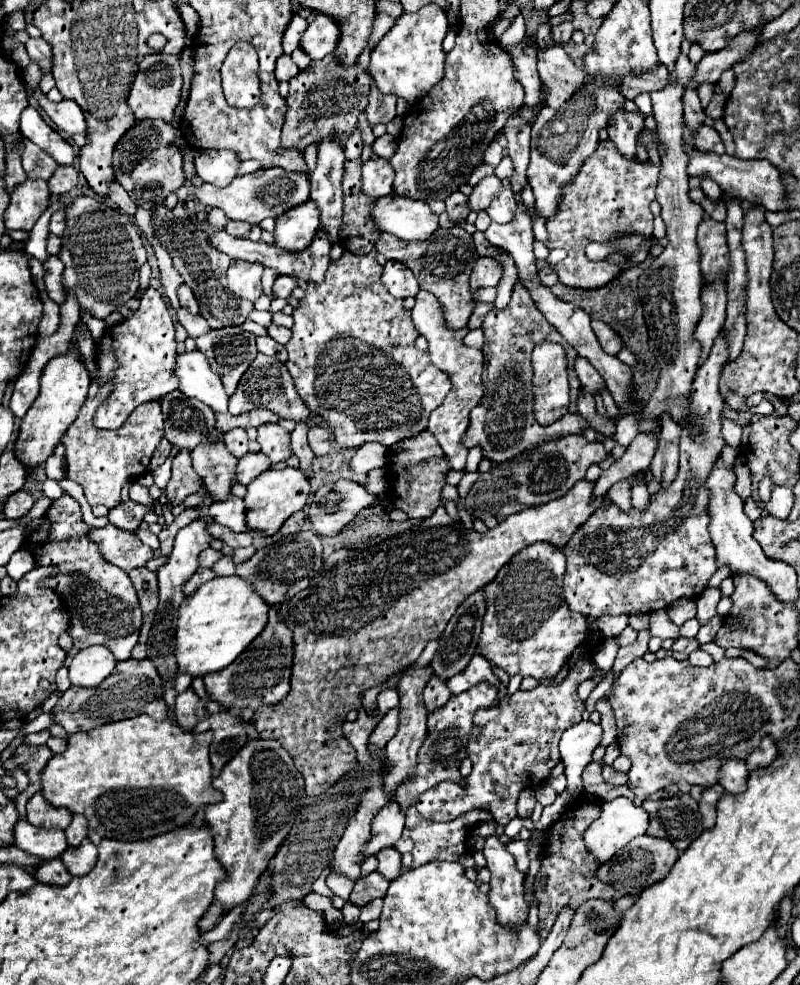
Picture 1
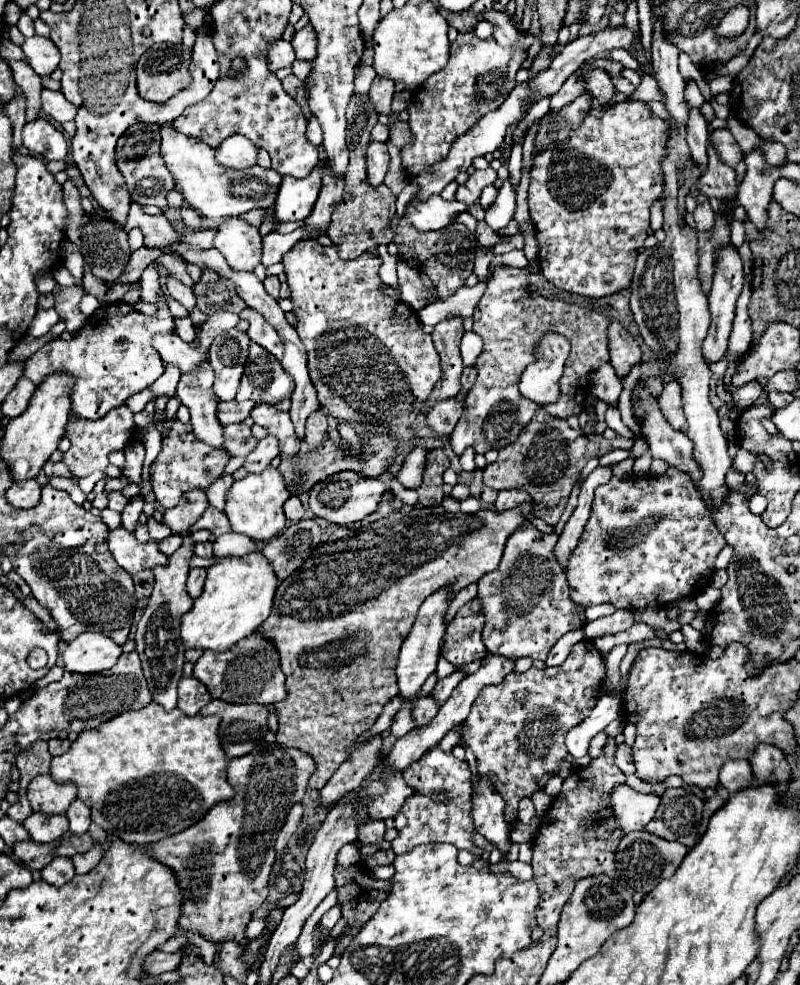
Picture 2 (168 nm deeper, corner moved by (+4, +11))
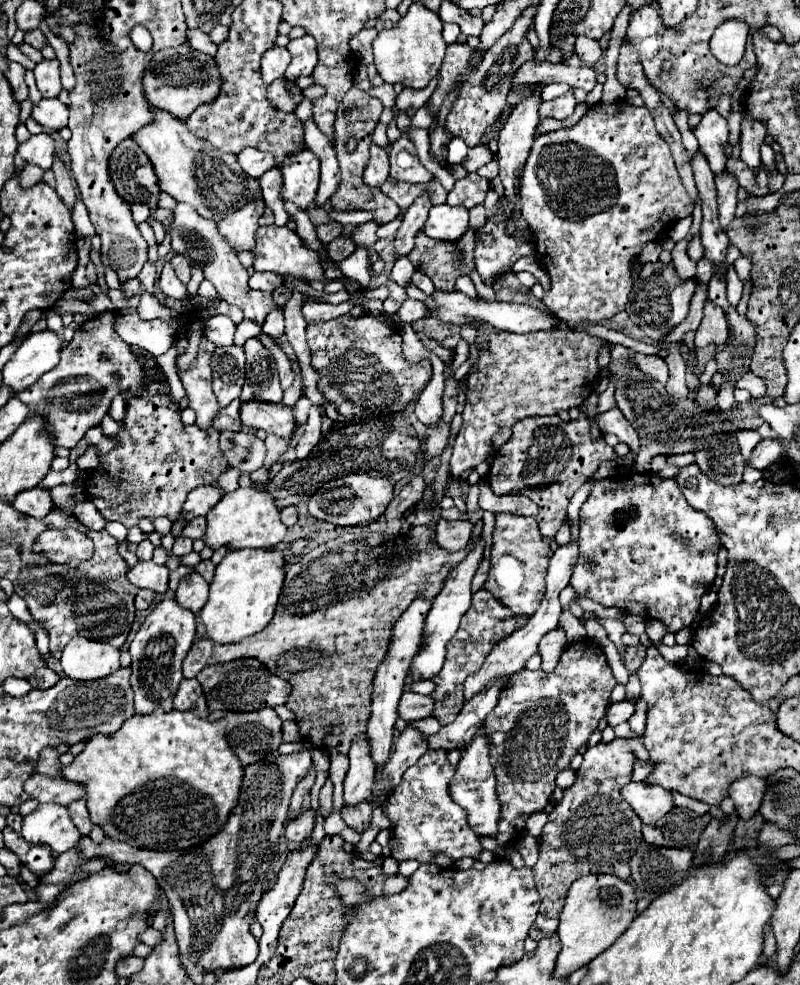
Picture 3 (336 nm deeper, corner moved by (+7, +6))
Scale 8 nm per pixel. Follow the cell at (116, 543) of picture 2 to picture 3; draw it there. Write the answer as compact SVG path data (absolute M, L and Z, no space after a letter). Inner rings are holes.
M139 560L139 564L129 568L127 580L131 584L135 584L137 588L149 588L157 594L163 594L167 590L167 582L169 582L169 568Z

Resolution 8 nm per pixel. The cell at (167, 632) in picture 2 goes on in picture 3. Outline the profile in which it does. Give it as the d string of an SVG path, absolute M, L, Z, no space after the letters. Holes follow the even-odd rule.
M163 598L157 602L153 612L145 618L139 632L135 634L129 652L131 652L131 686L135 692L135 712L151 714L155 708L169 712L173 708L173 698L183 680L181 664L193 644L195 636L195 614L177 604L175 598Z

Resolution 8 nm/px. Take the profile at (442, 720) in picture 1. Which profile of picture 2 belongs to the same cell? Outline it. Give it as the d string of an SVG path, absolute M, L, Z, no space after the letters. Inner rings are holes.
M454 727L436 747L432 747L422 759L414 761L406 771L402 771L404 781L408 787L414 789L418 803L404 803L400 813L394 817L394 827L398 831L398 837L392 841L392 851L396 855L402 855L406 851L412 851L416 845L422 843L450 843L456 849L468 849L472 855L482 855L484 849L476 847L472 841L472 771L466 761L458 761L452 755L452 749L458 745L460 739L460 727ZM434 793L444 793L444 801L432 801Z

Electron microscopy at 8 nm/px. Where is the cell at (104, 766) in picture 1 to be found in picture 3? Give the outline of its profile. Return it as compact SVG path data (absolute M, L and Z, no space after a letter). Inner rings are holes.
M155 708L155 712L151 712L149 716L143 714L135 714L131 716L131 720L125 720L123 726L119 728L119 732L113 732L111 736L93 736L83 752L79 756L75 756L75 760L69 766L61 768L61 776L65 780L77 782L81 786L85 786L87 790L87 810L91 814L91 822L101 826L105 836L127 842L131 846L137 848L147 848L147 850L177 850L177 848L191 848L197 846L201 842L205 842L209 836L217 834L221 830L221 826L225 824L229 812L237 806L237 798L239 798L239 790L241 790L241 778L243 778L243 766L239 764L239 758L235 758L233 750L229 748L227 740L225 740L225 720L217 720L217 722L209 722L205 718L199 718L191 712L179 712L179 710L171 710L171 712L163 712L161 708Z

